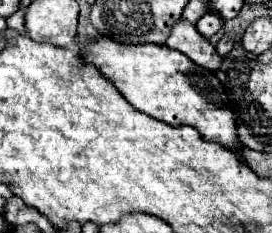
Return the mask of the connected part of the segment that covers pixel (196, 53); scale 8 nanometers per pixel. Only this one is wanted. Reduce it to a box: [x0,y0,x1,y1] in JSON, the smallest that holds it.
[166,19,222,71]

